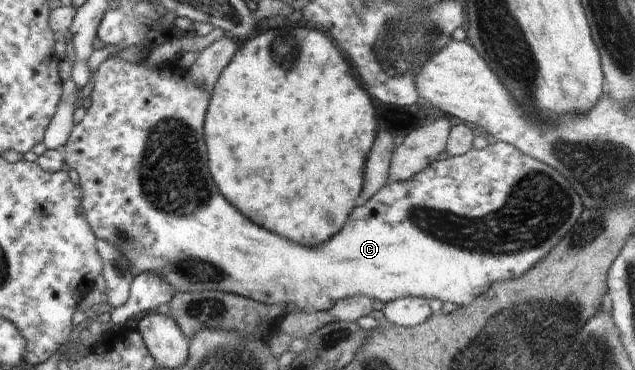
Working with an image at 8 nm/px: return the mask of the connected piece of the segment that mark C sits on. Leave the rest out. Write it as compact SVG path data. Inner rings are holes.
M109 58L93 74L92 82L85 94L91 97L91 106L87 109L83 120L79 124L74 124L69 140L64 145L65 152L62 155L65 169L75 170L79 175L78 185L83 192L81 209L85 213L85 220L88 220L97 238L113 244L117 248L117 252L129 260L129 264L133 266L135 272L157 274L175 292L222 291L233 293L251 298L262 304L277 304L285 310L285 314L329 311L339 299L343 300L355 295L369 296L373 301L381 300L384 303L401 297L438 298L443 302L449 301L453 304L459 304L460 307L475 300L491 284L499 282L499 280L515 278L515 276L527 272L529 268L533 268L533 264L537 264L573 228L575 221L581 216L585 207L581 197L560 172L548 164L526 155L512 144L497 141L496 144L488 144L483 149L472 148L465 154L450 156L445 160L436 160L418 172L411 180L387 182L369 200L357 204L345 221L343 228L325 244L303 246L303 244L289 242L289 240L252 223L249 218L245 218L239 210L227 202L217 190L209 172L204 138L204 121L210 96L201 86L195 84L195 80L187 74L186 70L177 68L174 62L154 64L153 66L153 64L147 64L145 60L138 64L124 62L118 58Z

